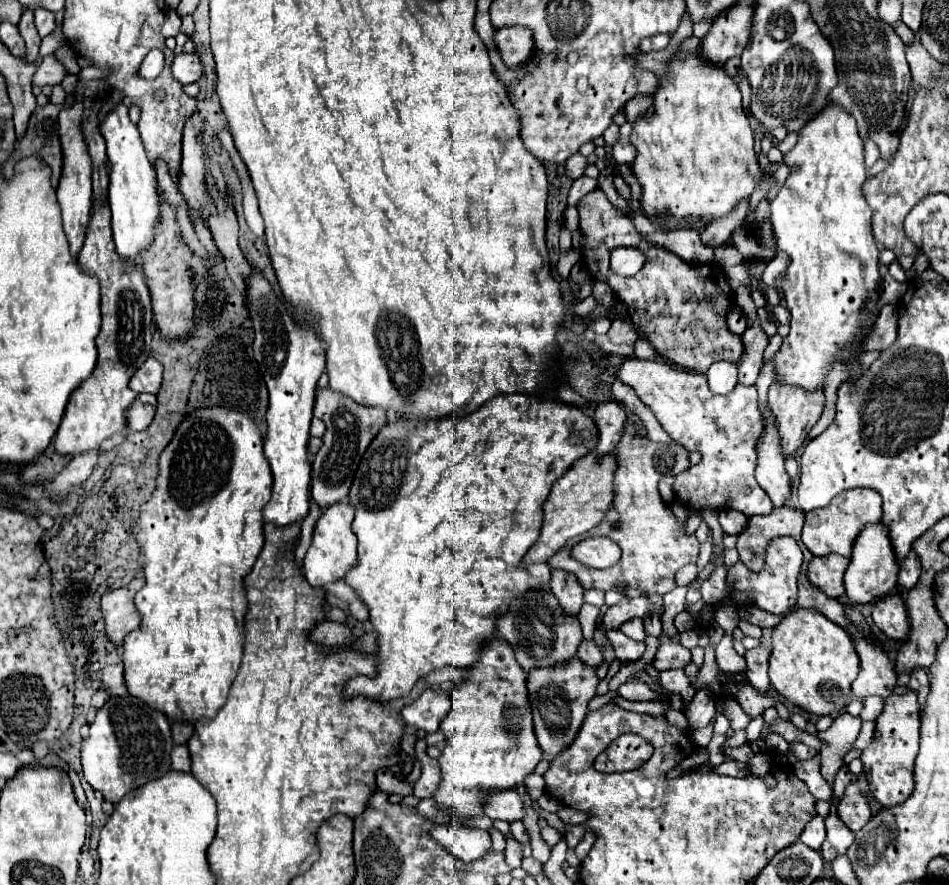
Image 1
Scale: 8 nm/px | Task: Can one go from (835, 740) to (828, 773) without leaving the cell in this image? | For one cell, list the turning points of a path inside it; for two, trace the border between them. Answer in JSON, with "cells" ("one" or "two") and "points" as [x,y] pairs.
{"cells":"one","points":[[832,757]]}

